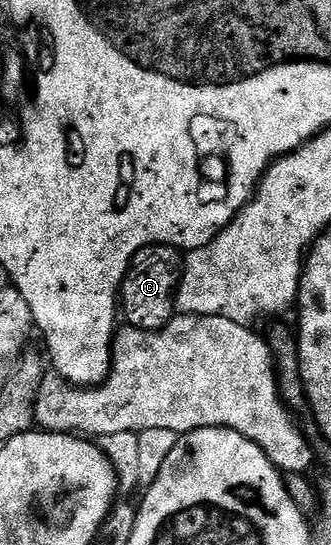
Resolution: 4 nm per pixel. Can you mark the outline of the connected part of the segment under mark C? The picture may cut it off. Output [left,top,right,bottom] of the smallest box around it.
[119,246,183,330]

